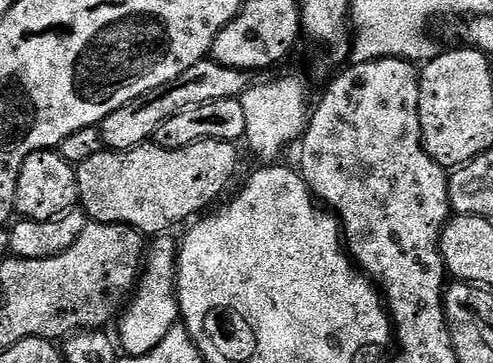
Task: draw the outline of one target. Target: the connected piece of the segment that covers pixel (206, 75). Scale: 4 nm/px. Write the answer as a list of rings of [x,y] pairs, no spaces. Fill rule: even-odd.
[[[205,60],[186,68],[182,76],[170,80],[166,85],[154,88],[142,96],[138,96],[130,104],[110,112],[98,127],[100,138],[109,150],[133,150],[135,146],[145,145],[155,139],[158,128],[170,120],[170,116],[178,116],[178,112],[186,112],[195,106],[207,102],[217,102],[227,98],[239,98],[250,85],[249,75],[243,70],[234,70],[219,66],[217,62]]]

